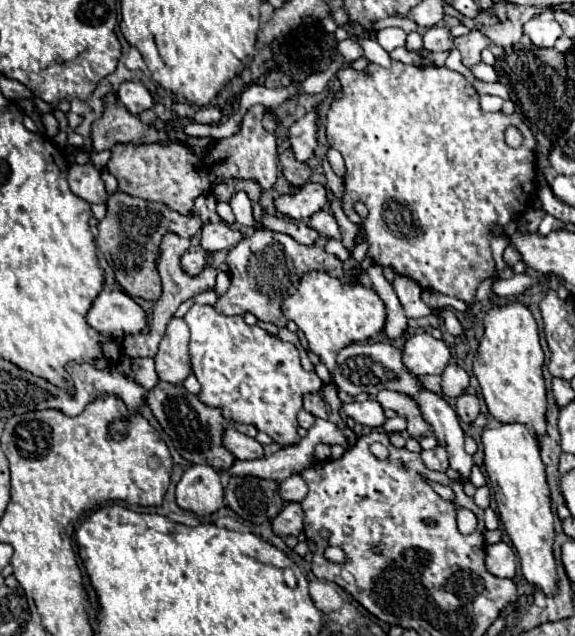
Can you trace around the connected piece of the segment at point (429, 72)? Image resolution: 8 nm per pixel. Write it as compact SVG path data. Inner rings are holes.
M393 60L393 64L389 68L381 68L377 64L369 64L365 70L357 72L351 68L341 68L337 72L337 78L341 82L343 88L343 98L337 102L331 102L327 118L325 118L325 130L327 130L327 140L333 148L337 148L347 164L347 174L345 174L345 198L343 198L343 210L347 214L347 218L351 222L359 222L363 224L363 230L367 234L369 240L369 256L379 264L379 266L389 266L395 272L401 272L403 276L415 280L423 290L435 290L447 296L455 296L467 304L473 304L475 300L475 292L481 280L489 278L495 270L495 260L493 260L493 252L489 246L491 236L491 226L505 226L511 220L515 220L525 208L529 208L529 204L533 204L535 200L535 182L533 182L533 174L535 174L535 146L537 146L537 138L533 136L533 132L529 130L529 126L521 120L521 116L505 116L503 112L483 112L479 106L479 94L475 92L475 88L457 72L445 68L445 66L407 66L399 60ZM507 126L517 126L523 132L523 144L521 148L513 150L507 146L505 142L505 128ZM361 200L367 210L369 216L365 220L359 218L359 214L355 212L355 202Z

